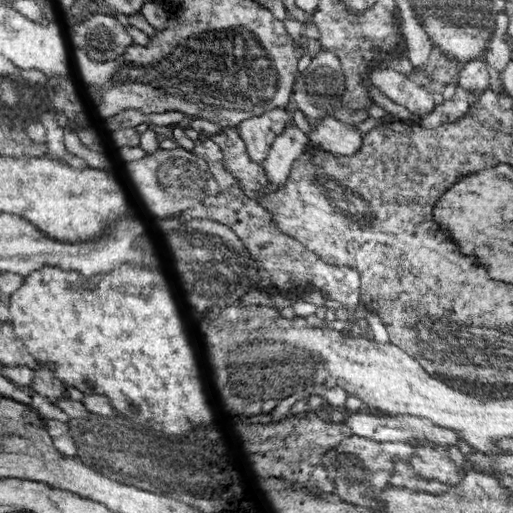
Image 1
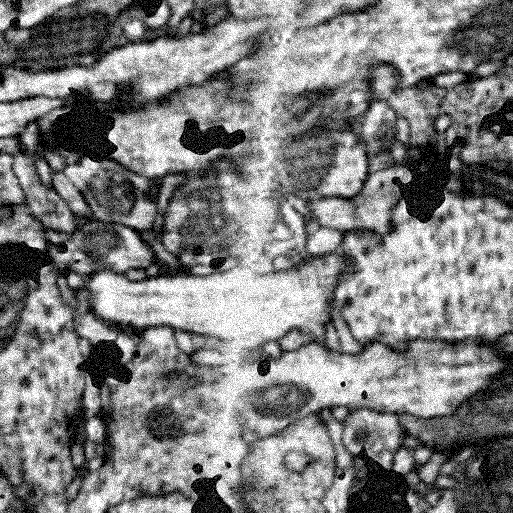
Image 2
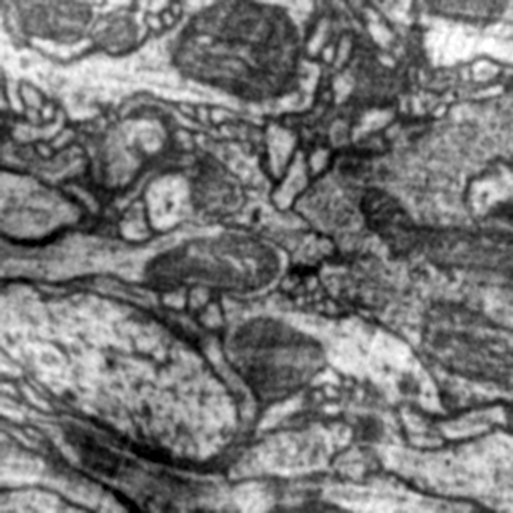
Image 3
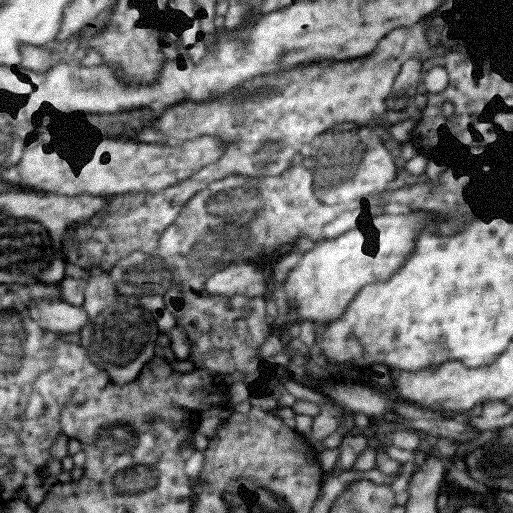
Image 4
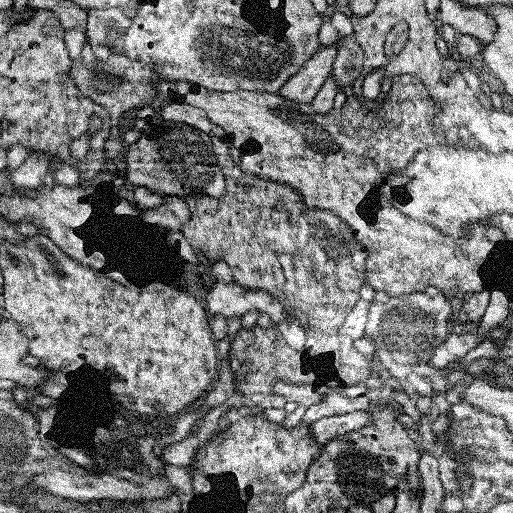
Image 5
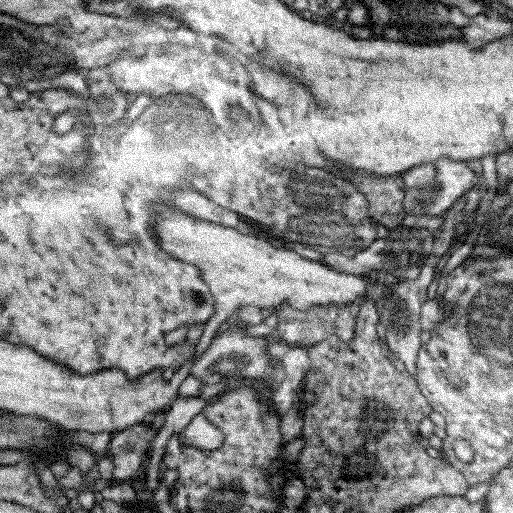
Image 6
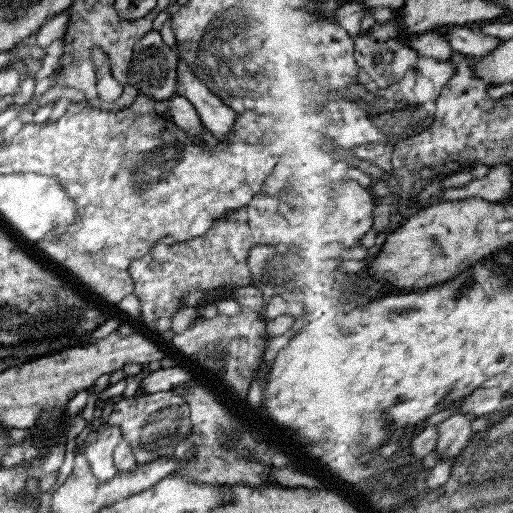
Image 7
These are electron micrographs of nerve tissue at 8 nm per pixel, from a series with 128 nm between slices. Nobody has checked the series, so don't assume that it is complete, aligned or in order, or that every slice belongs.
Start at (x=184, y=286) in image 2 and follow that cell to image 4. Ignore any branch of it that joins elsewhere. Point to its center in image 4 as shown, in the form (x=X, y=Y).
(x=326, y=279)

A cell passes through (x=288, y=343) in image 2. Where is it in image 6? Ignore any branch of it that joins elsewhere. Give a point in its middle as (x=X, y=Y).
(x=252, y=316)

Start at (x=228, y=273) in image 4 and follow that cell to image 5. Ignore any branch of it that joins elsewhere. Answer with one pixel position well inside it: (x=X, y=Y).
(x=226, y=300)

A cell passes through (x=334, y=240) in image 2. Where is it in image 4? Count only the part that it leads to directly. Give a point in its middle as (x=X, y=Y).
(x=346, y=221)

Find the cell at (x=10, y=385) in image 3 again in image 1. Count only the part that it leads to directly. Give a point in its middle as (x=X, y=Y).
(x=41, y=404)

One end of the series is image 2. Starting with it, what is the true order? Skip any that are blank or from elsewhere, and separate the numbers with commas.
2, 6, 4, 5, 7, 1, 3

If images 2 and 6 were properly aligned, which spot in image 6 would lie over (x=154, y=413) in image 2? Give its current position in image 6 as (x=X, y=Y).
(x=369, y=408)

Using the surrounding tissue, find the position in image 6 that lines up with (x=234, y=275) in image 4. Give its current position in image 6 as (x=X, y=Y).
(x=314, y=260)

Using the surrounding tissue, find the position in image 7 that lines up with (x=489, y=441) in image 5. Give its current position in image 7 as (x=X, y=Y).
(x=42, y=423)

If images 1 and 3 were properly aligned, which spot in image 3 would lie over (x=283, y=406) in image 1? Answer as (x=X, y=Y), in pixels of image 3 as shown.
(x=294, y=395)

